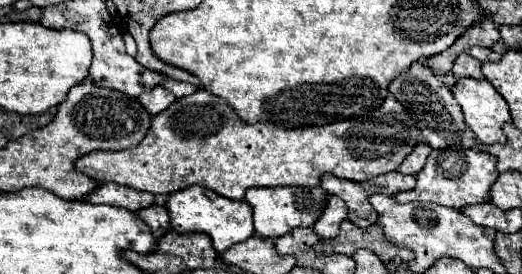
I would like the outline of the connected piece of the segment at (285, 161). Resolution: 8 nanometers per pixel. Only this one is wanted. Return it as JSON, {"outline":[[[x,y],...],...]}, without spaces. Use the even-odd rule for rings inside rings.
{"outline":[[[206,89],[174,101],[166,111],[152,117],[152,127],[142,143],[134,149],[124,149],[116,153],[96,151],[88,153],[76,163],[76,171],[86,173],[96,181],[114,181],[138,191],[148,193],[174,193],[190,185],[202,185],[216,191],[228,199],[244,199],[246,189],[250,187],[282,187],[282,185],[300,185],[314,187],[318,185],[324,173],[332,173],[350,181],[368,181],[372,177],[396,171],[400,163],[410,155],[410,151],[422,141],[422,133],[416,129],[416,123],[410,119],[408,111],[392,97],[374,111],[374,115],[358,117],[342,123],[328,123],[318,127],[298,127],[284,129],[270,123],[246,123],[228,107],[222,97],[210,95]]]}

